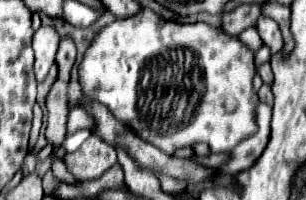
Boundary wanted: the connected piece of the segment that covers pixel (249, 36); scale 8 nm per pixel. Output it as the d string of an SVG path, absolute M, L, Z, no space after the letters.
M251 27L251 29L243 31L237 39L239 39L243 45L247 45L251 51L257 51L257 49L263 45L263 41L259 41L257 35L259 35L259 33L255 33L255 27Z

